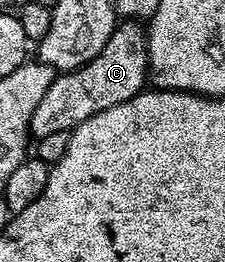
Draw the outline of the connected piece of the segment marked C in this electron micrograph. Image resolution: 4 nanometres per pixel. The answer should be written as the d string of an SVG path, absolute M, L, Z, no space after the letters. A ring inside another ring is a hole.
M136 19L121 20L110 35L106 47L102 47L102 51L98 51L90 63L61 72L52 80L38 107L34 107L34 115L30 119L33 138L76 129L86 119L98 115L98 111L126 103L126 99L142 92L149 80L148 39L140 25L141 22Z

